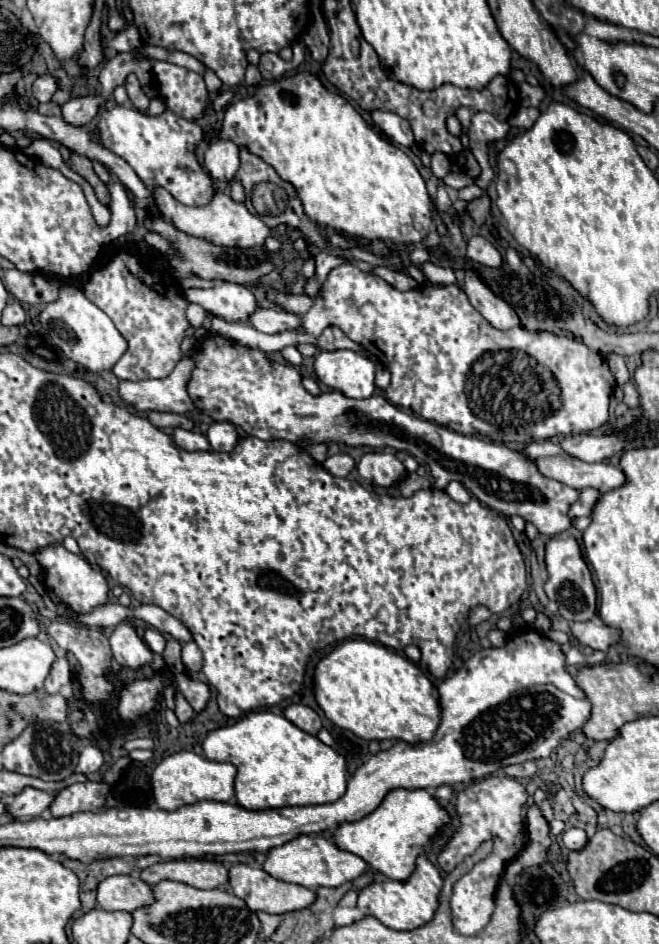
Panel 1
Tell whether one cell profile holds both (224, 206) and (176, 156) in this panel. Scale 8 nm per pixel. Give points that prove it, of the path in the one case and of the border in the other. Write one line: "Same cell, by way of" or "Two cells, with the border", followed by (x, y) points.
Two cells, with the border (150, 189), (162, 186), (179, 202), (187, 206), (205, 206), (213, 197), (214, 189)

